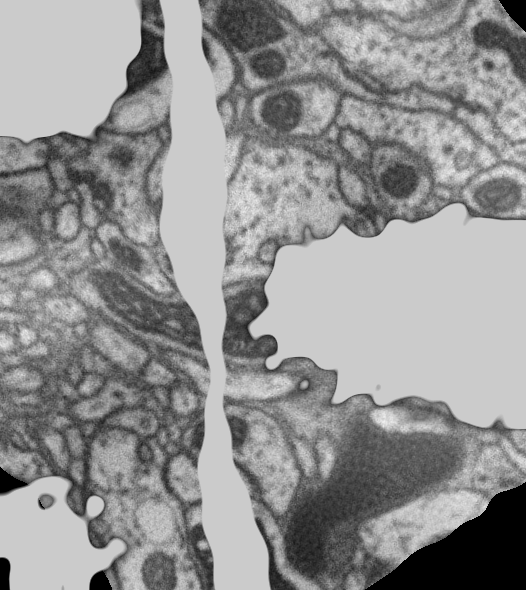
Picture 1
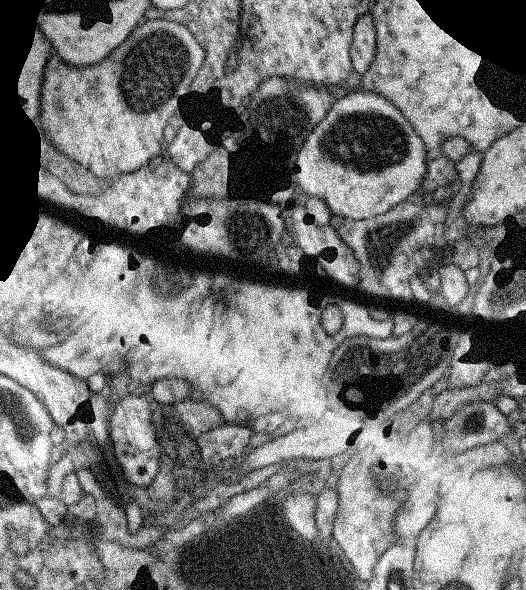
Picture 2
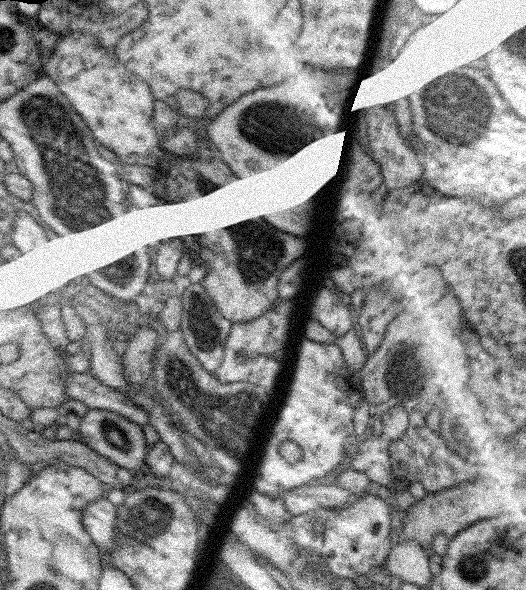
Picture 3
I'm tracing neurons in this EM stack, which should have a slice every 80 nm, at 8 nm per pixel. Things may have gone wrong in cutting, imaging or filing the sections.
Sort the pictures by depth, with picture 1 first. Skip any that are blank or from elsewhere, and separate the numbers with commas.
1, 2, 3

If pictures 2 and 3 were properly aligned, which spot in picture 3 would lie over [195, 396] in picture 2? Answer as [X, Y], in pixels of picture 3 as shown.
[313, 479]

